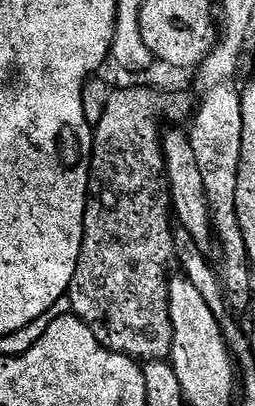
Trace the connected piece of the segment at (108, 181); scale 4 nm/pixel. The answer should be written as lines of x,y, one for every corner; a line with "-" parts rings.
136,84
133,87
128,88
128,90
118,90
112,89
111,95
107,105
105,105
105,114
101,116
101,124
97,124
93,127
93,137
91,139
91,179
87,185
87,211
85,212
85,224
83,225
83,243
81,244
81,256
77,260
77,272
73,272
73,280
71,281
71,288
69,291
69,302
71,298
71,306
69,306
70,313
74,314
76,318
81,319
89,328
89,332
93,332
93,336
97,336
97,340
105,348
109,348
113,352
118,354
124,354
130,358
135,359
136,362
140,364
146,364
148,362
161,362
170,359
171,349
173,348
173,322
169,320
169,288
167,287
169,281
169,275
172,273
171,266
176,261
174,252
174,232
173,232
173,211
171,209
171,195
169,193
169,187
167,185
167,162
163,158
163,139
161,137
161,129
159,130
159,117
164,114
165,117
171,121
171,124
179,124
184,118
184,120
190,119
193,114
193,102
191,102
186,93
181,94
162,94
158,90
152,90
145,85

